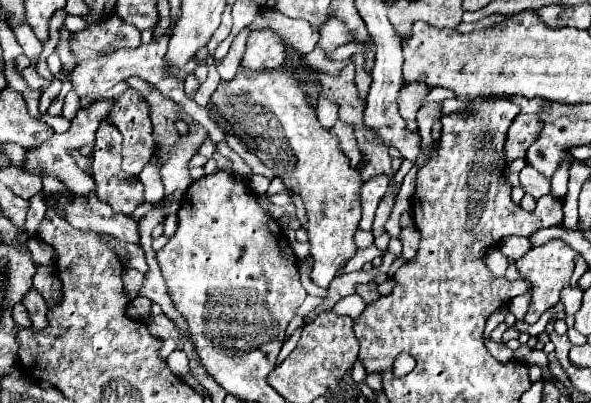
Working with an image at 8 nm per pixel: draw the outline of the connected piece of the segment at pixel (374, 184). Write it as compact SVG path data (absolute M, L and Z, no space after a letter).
M380 173L380 175L374 175L372 179L368 179L362 187L362 219L358 223L360 229L364 231L370 231L372 229L372 221L374 221L374 213L376 213L376 207L380 203L380 199L384 197L386 193L386 187L388 187L388 175L386 173Z

